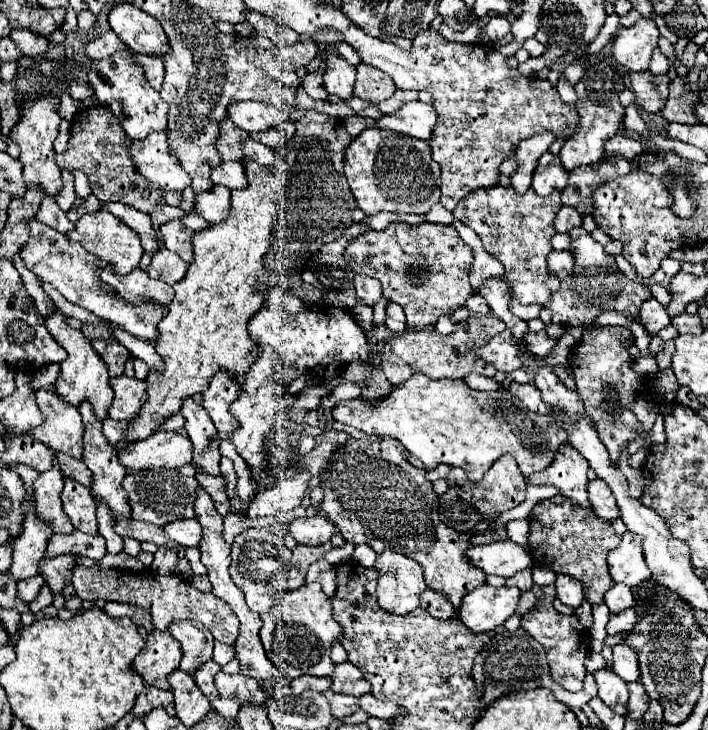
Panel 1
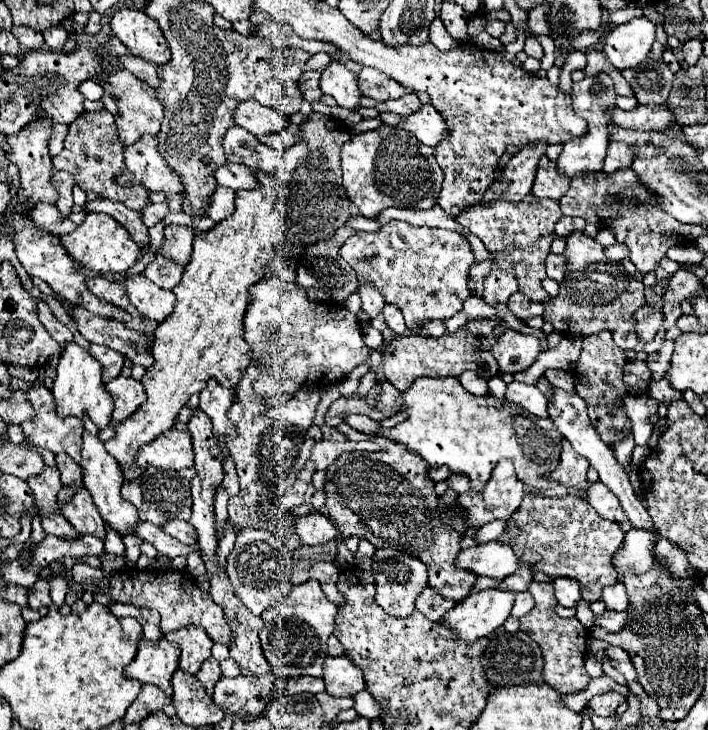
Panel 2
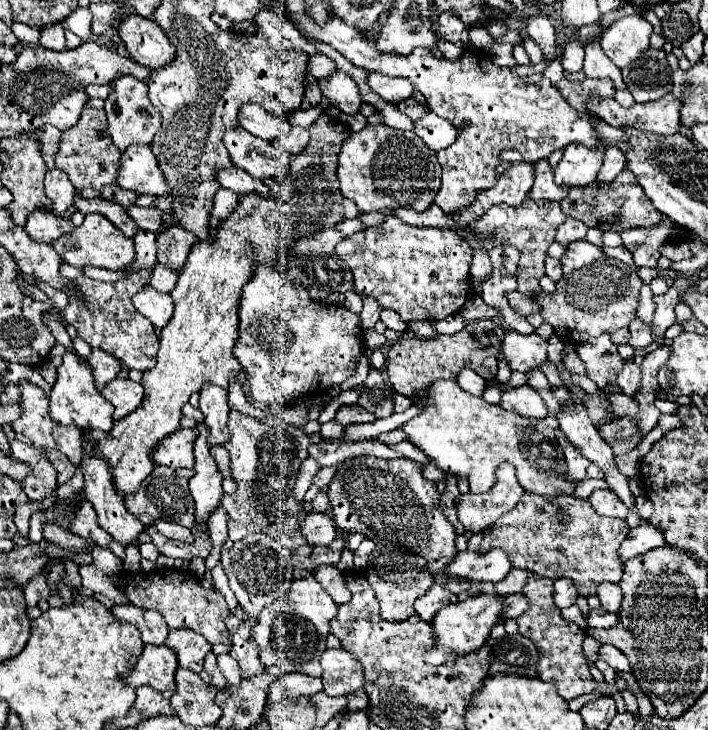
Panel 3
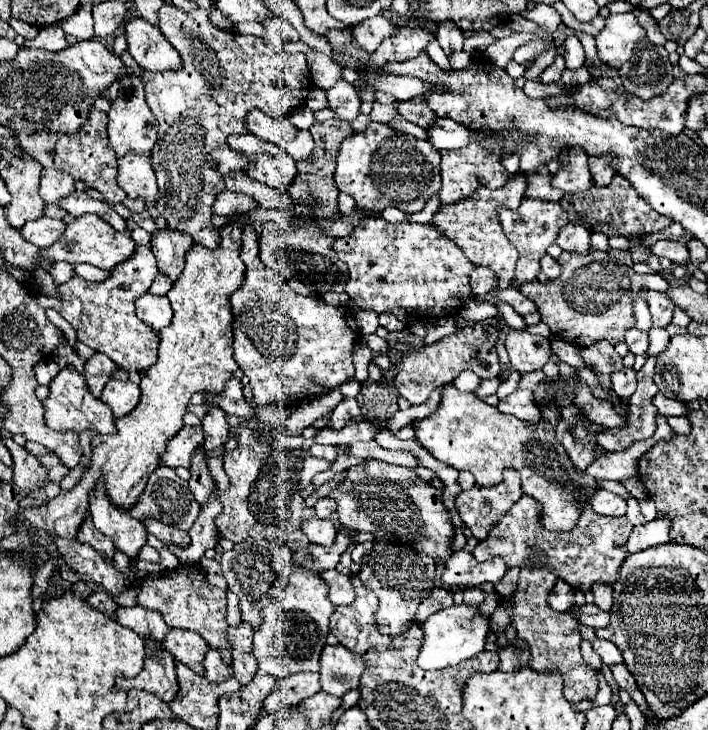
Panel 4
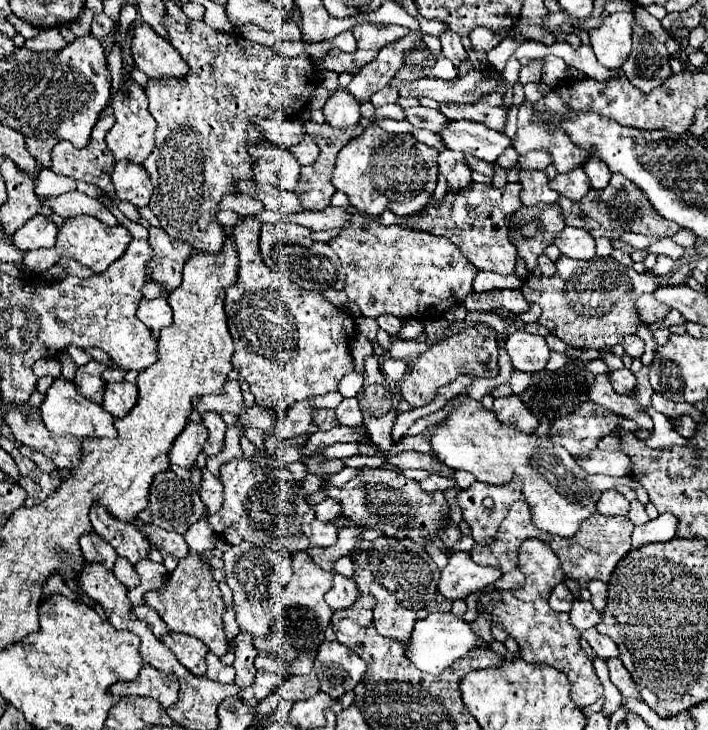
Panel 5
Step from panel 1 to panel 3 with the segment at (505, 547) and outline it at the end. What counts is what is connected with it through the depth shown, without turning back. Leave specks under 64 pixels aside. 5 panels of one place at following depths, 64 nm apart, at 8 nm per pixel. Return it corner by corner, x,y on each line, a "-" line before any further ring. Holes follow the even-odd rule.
492,548
488,552
458,552
456,560
452,560
452,564
448,566
448,572
452,572
452,576
486,582
500,582
508,576
510,570
510,556
500,548

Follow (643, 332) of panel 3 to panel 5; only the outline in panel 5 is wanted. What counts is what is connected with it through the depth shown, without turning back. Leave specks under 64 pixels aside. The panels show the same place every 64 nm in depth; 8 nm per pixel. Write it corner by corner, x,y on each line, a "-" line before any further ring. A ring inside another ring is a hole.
630,334
630,336
624,336
624,342
622,342
624,350
628,356
632,358
640,358
644,354
644,340
638,338
636,334

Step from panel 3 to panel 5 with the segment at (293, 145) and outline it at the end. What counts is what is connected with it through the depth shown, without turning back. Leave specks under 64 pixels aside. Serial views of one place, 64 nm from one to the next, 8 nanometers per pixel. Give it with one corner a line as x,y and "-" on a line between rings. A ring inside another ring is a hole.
304,134
302,142
290,146
290,152
296,156
296,160
298,160
302,166
306,166
306,164
312,164
312,162
316,160
316,156
318,156
318,146
316,146
316,142
314,142
308,134

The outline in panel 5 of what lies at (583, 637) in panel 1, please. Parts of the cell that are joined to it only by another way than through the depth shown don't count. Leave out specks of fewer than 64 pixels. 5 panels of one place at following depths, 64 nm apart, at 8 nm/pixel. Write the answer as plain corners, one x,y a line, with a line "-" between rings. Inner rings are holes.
530,538
520,546
520,572
526,576
524,584
512,592
490,592
484,594
478,602
478,612
490,612
492,622
502,622
506,632
516,638
522,658
530,664
548,664
566,674
570,682
570,700
584,708
596,702
602,696
602,684
596,676
596,670
590,658
580,648
580,632
570,624
570,616
562,612
554,612
548,606
550,590
564,580
560,572
560,562
556,554
544,546
540,540

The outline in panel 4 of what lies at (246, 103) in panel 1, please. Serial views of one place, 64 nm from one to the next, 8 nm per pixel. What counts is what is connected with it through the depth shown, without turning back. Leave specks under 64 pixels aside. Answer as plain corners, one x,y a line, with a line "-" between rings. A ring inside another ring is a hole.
252,108
246,116
246,128
260,140
272,142
272,144
286,144
296,136
296,126
288,118
270,118
262,114
258,108

